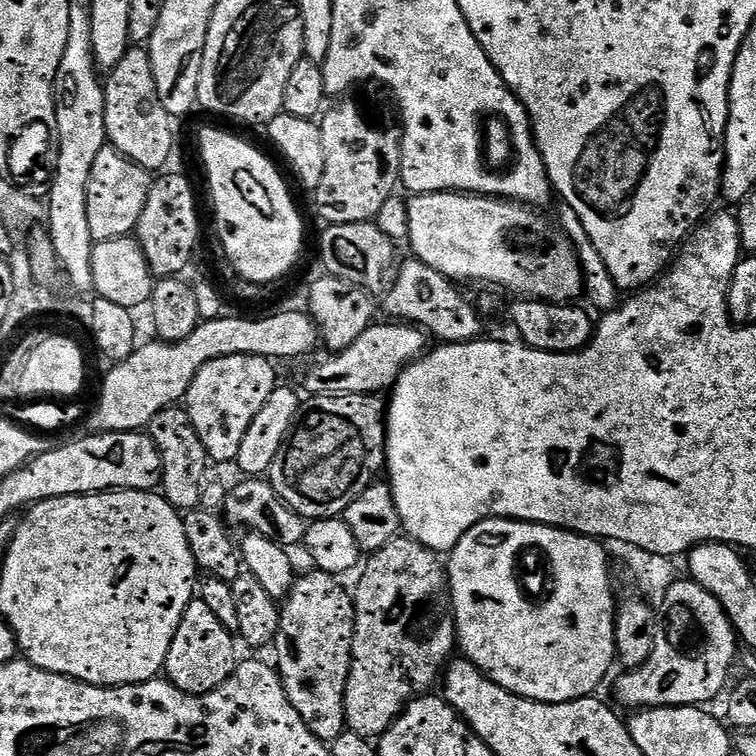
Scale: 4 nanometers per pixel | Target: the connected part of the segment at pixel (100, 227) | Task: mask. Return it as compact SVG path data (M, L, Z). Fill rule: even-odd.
M105 146L90 169L86 190L86 215L93 241L132 236L138 226L138 218L142 218L153 183L153 173L126 158L117 148Z

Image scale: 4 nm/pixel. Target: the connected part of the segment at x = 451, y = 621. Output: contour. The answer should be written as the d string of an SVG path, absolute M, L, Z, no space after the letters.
M395 538L367 560L356 592L354 588L356 625L344 695L344 723L347 731L379 738L400 717L414 693L427 693L428 687L441 679L458 641L446 564L437 553L417 540Z

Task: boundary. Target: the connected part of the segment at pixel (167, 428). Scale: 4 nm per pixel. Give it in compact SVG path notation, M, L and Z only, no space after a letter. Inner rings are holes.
M180 406L163 408L158 414L154 414L146 431L152 437L154 446L158 446L162 458L160 488L164 499L169 500L173 508L181 513L201 507L200 483L203 482L208 468L210 469L210 461L202 446L202 438L198 438L187 411Z

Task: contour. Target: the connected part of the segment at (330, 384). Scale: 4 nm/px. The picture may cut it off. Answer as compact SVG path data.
M373 322L354 343L342 352L316 364L304 376L308 394L380 394L391 389L408 364L419 360L430 348L430 337L422 328L407 322Z

